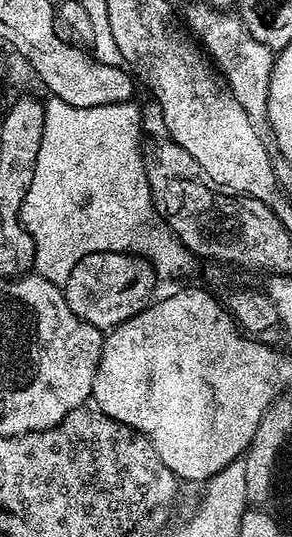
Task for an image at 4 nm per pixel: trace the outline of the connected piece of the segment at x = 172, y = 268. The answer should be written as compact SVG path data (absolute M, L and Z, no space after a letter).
M49 101L45 103L43 113L43 142L39 144L39 161L35 161L35 177L31 180L31 189L27 189L27 197L23 197L23 209L21 210L21 224L31 233L35 245L35 257L33 258L33 271L51 281L58 287L63 287L70 276L71 269L83 257L91 253L107 253L108 251L125 251L129 255L140 255L142 259L151 264L158 280L181 279L193 271L195 256L186 249L179 240L177 234L167 226L165 218L155 209L151 197L151 185L145 176L146 152L141 151L141 139L143 132L141 127L141 109L136 102L116 103L115 105L99 105L98 107L72 107L66 103Z

